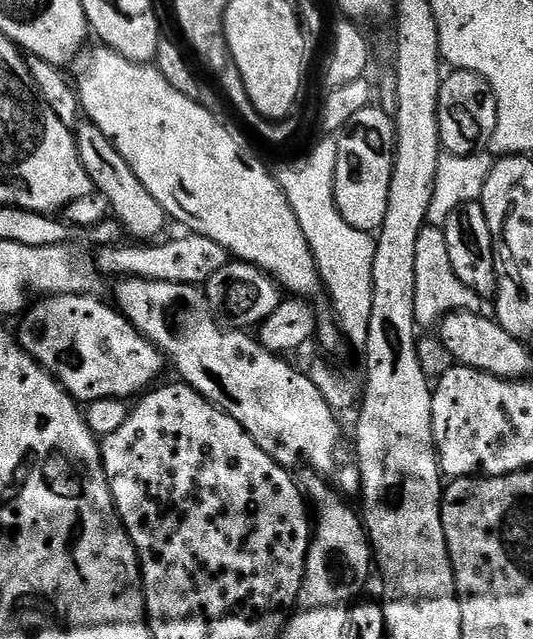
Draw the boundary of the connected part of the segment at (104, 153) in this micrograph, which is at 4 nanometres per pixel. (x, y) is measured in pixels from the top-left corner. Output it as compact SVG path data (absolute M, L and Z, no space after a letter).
M82 124L75 133L77 150L81 156L82 163L85 164L85 170L91 175L94 186L103 195L107 195L112 212L114 214L118 213L116 216L119 218L120 224L128 232L130 229L137 236L134 238L160 238L162 236L160 233L165 229L166 206L161 205L159 199L155 199L155 195L144 186L144 183L137 177L127 159L113 144L108 134L98 124L85 124Z

